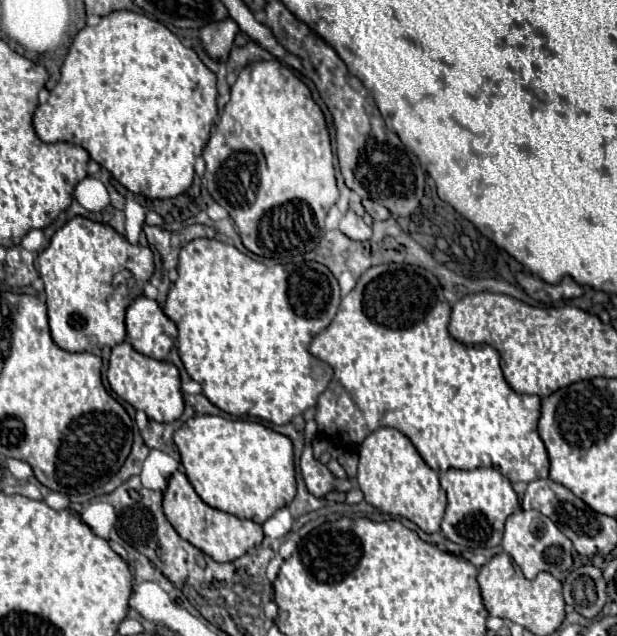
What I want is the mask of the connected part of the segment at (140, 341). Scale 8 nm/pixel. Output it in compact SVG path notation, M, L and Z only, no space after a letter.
M137 296L125 316L127 342L139 354L163 360L177 338L175 324L163 314L159 304L151 298Z

